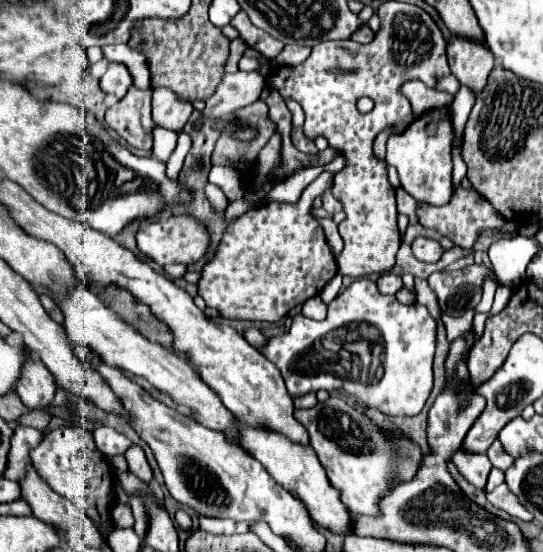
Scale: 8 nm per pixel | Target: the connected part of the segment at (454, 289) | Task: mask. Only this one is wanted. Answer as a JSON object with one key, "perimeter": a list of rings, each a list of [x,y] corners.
{"perimeter":[[[470,265],[460,271],[448,271],[448,273],[432,273],[428,277],[430,289],[436,293],[440,309],[444,315],[460,317],[464,309],[476,307],[480,303],[482,295],[482,279],[486,275],[492,275],[482,265]]]}

